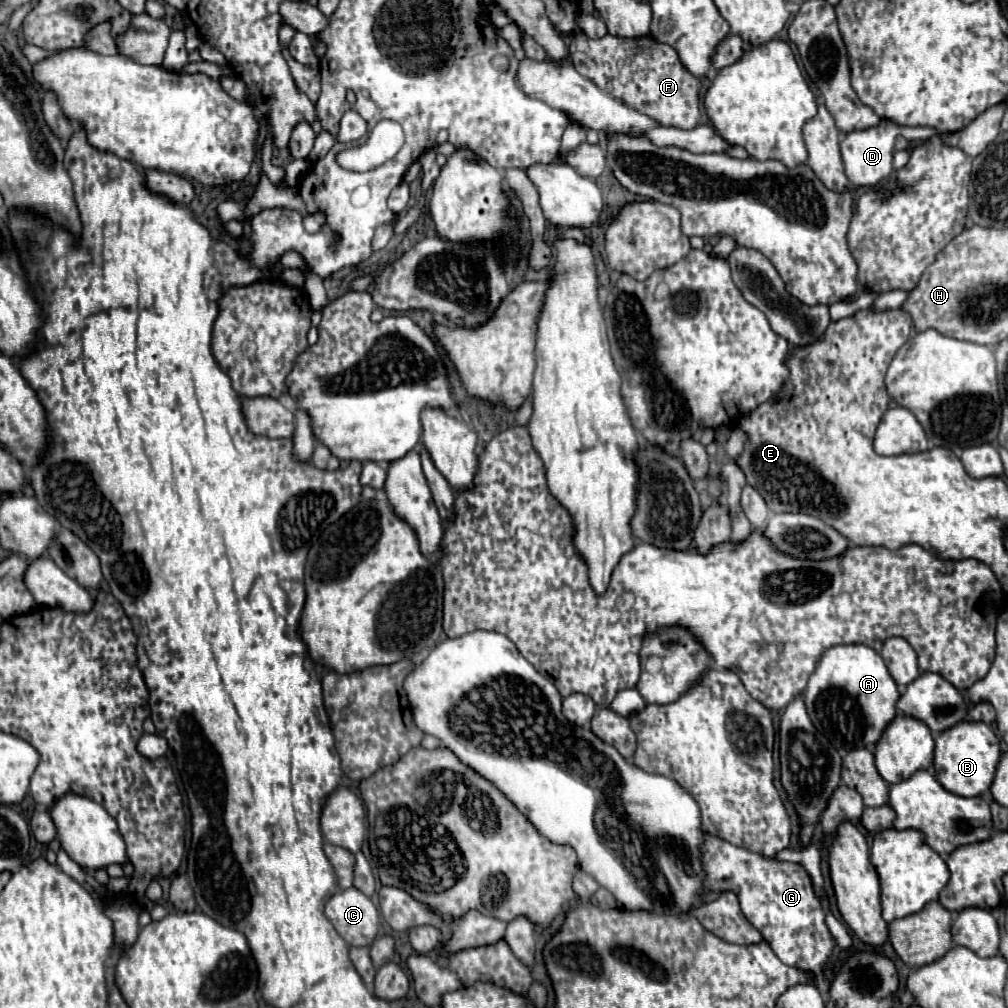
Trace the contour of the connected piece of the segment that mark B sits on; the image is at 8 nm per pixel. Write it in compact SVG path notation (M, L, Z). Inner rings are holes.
M961 721L945 729L935 739L933 769L935 769L937 781L947 791L953 791L955 795L961 795L961 797L977 797L989 789L999 757L1001 757L999 739L989 725L985 725L983 721L977 721L977 723Z

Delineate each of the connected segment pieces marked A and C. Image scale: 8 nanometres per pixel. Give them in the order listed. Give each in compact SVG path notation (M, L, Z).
M853 643L829 647L821 655L803 699L817 731L821 731L839 753L847 753L857 747L871 749L879 741L883 729L897 713L899 691L881 655L867 645Z
M355 887L335 893L325 905L325 915L351 947L369 947L379 931L379 911Z

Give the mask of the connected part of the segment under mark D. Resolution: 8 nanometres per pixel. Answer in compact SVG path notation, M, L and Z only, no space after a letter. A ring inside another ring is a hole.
M883 121L871 129L847 133L841 141L841 157L843 157L843 165L845 165L845 173L847 173L849 181L855 187L863 187L863 185L877 185L879 181L887 179L893 173L893 151L895 151L893 141L895 141L895 137L911 135L915 131L925 131L925 129L901 127L901 125L895 125L893 121Z

